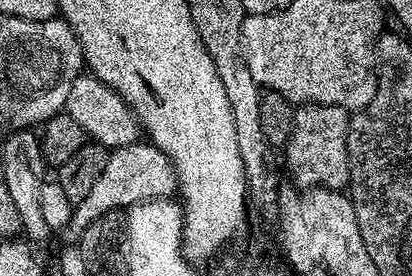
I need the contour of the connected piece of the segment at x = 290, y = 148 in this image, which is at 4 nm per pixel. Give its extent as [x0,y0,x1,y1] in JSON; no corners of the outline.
[286,102,349,191]

